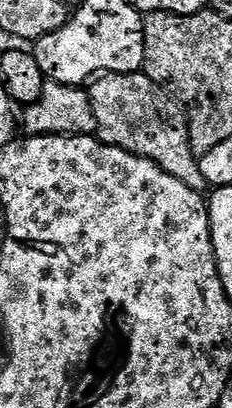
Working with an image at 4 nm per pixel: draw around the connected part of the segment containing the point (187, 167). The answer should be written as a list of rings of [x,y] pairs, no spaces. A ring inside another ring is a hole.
[[[103,73],[89,84],[88,94],[97,123],[96,138],[101,143],[150,159],[193,191],[207,190],[204,173],[200,173],[199,156],[192,153],[186,112],[169,91],[144,73]]]

